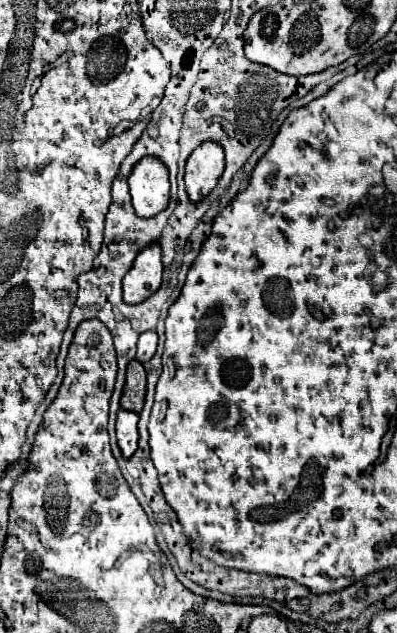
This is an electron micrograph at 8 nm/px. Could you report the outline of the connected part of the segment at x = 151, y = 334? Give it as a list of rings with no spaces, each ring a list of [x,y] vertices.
[[[145,331],[141,333],[141,339],[137,343],[137,361],[145,363],[155,355],[157,349],[157,333],[155,331]]]

